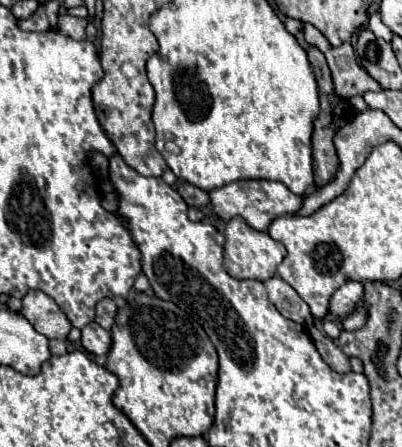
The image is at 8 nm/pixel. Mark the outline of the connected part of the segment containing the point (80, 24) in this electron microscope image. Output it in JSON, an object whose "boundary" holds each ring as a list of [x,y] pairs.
{"boundary":[[[59,16],[59,22],[57,22],[57,28],[59,32],[63,32],[65,36],[73,38],[73,40],[83,40],[85,38],[85,26],[87,26],[87,20],[81,20],[81,18],[75,18],[75,16]]]}

